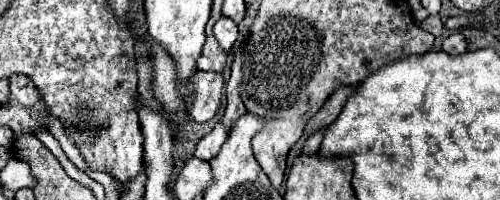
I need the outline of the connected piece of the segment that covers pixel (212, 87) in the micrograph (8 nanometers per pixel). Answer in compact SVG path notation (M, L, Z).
M196 72L190 82L194 84L194 96L190 98L188 112L196 122L208 122L220 108L222 98L222 74L218 72Z

